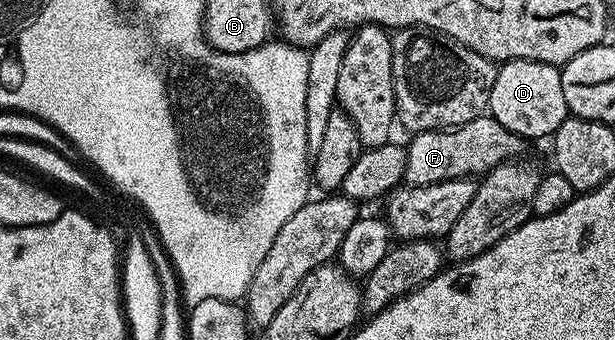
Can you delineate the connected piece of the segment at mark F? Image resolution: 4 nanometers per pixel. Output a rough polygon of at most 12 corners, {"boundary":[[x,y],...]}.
{"boundary":[[491,114],[407,140],[404,183],[483,177],[522,146]]}

